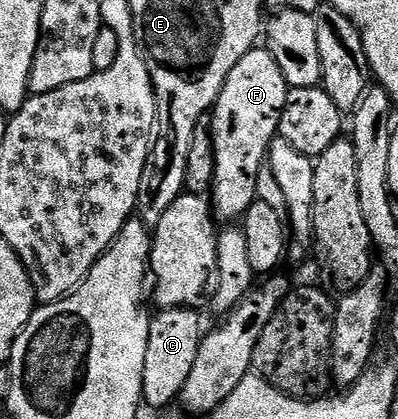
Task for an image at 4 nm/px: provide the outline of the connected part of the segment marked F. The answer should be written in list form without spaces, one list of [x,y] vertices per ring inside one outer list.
[[[265,48],[250,50],[228,72],[224,88],[214,102],[212,133],[214,135],[214,184],[212,209],[219,219],[241,219],[256,201],[256,180],[267,161],[270,145],[279,137],[278,125],[284,112],[286,91],[284,72]]]

